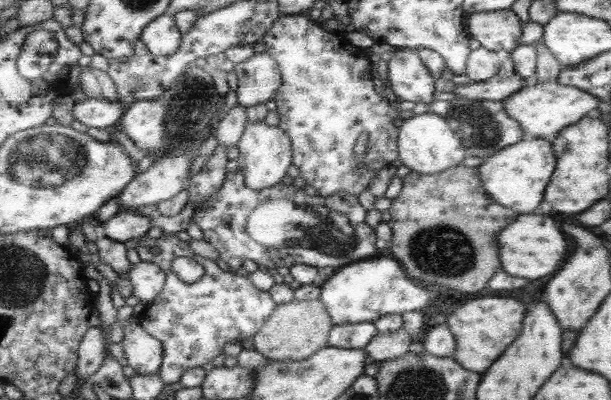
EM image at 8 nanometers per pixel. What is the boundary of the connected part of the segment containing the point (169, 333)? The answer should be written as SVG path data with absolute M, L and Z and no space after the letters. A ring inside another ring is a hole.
M164 233L159 238L144 236L139 239L136 250L141 261L159 265L167 275L160 295L136 316L140 325L164 345L163 368L157 374L164 383L180 382L190 369L210 367L213 359L222 355L226 343L253 339L278 307L272 294L254 287L248 276L220 269L215 260L197 255L188 241L178 239L173 233ZM154 246L160 249L157 254L152 253ZM177 257L191 257L201 263L205 267L204 277L196 283L182 281L172 269L172 262Z

